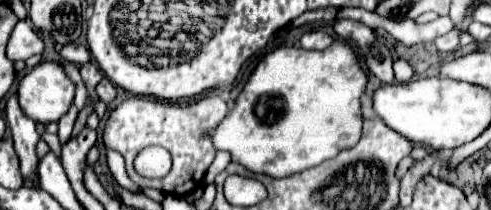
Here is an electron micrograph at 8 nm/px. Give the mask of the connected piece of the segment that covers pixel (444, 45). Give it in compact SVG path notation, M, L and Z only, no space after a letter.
M451 30L449 34L437 38L435 44L437 44L439 52L453 52L453 50L457 50L459 48L459 36L461 36L461 32L463 30Z

